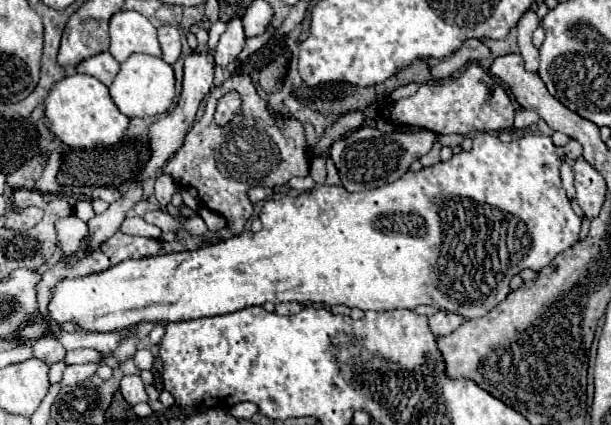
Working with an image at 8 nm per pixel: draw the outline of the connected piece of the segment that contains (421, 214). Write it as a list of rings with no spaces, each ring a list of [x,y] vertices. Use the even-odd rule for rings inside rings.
[[[478,133],[474,137],[474,145],[470,151],[462,151],[454,155],[446,163],[436,163],[432,167],[424,167],[422,171],[406,171],[398,181],[382,185],[378,189],[366,191],[366,193],[348,193],[342,185],[322,185],[312,191],[304,191],[296,197],[284,195],[280,199],[268,199],[260,211],[262,219],[262,229],[258,233],[244,231],[242,235],[236,235],[232,239],[196,249],[196,251],[180,251],[180,253],[170,253],[170,255],[156,255],[156,257],[146,257],[146,259],[128,259],[118,263],[116,267],[96,273],[96,275],[86,275],[86,277],[76,277],[76,279],[64,279],[60,281],[54,291],[52,291],[52,301],[50,301],[50,317],[54,323],[64,323],[64,321],[74,321],[82,325],[88,331],[94,333],[108,333],[108,331],[118,331],[126,329],[136,323],[144,321],[190,321],[198,317],[212,317],[212,315],[224,315],[224,313],[234,313],[250,305],[264,305],[266,301],[272,303],[284,303],[284,301],[298,301],[302,305],[308,303],[322,303],[322,305],[346,305],[346,307],[358,307],[362,311],[374,309],[414,309],[416,305],[438,305],[440,309],[446,309],[450,313],[462,313],[464,319],[476,319],[492,311],[504,297],[508,295],[508,283],[514,275],[518,275],[522,269],[532,269],[540,271],[544,269],[558,253],[566,251],[578,241],[580,233],[580,217],[572,211],[570,201],[566,197],[566,191],[562,189],[560,181],[560,165],[562,159],[556,155],[556,147],[550,137],[546,135],[526,135],[520,139],[514,139],[512,143],[502,143],[496,135],[492,133]]]

